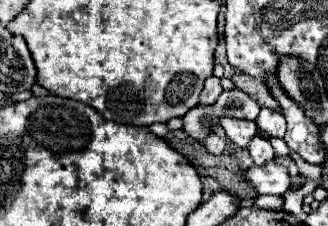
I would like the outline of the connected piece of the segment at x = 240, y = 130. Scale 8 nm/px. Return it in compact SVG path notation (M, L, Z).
M222 116L220 118L220 126L224 128L226 136L236 142L238 146L246 148L250 138L256 134L256 124L254 122L248 122L248 120L238 120L238 118L230 118L230 116Z

